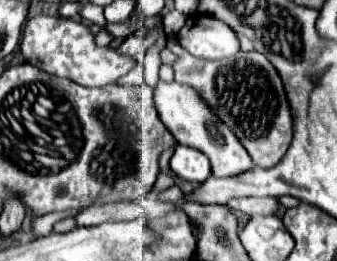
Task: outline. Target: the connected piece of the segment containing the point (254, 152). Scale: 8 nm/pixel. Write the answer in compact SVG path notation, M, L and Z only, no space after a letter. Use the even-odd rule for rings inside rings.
M175 38L167 42L167 48L177 56L173 64L175 82L193 86L207 100L219 118L237 134L255 166L273 168L285 156L293 140L291 106L281 76L273 64L257 50L239 52L229 60L209 62L185 52Z

